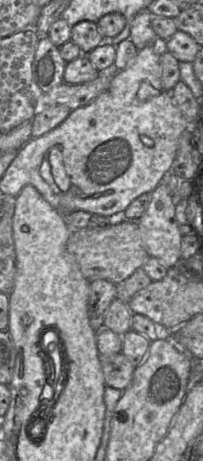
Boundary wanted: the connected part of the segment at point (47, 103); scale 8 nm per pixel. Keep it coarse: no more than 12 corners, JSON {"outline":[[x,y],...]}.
{"outline":[[111,72],[87,83],[63,82],[42,94],[36,113],[88,105],[109,88]]}

